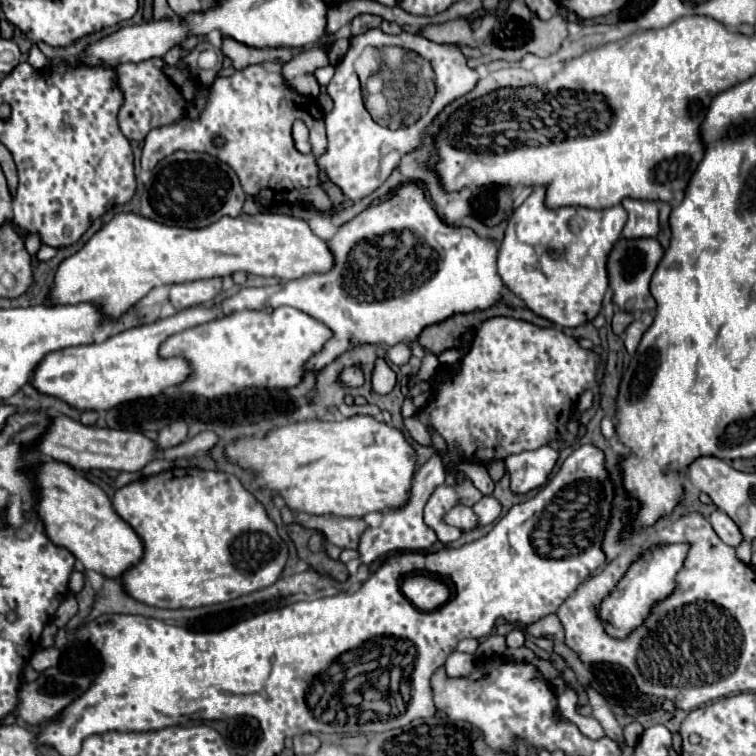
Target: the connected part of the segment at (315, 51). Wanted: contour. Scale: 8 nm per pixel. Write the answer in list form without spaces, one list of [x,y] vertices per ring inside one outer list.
[[[321,45],[321,47],[301,51],[301,53],[293,55],[291,61],[281,65],[281,75],[283,75],[285,83],[293,91],[297,91],[297,93],[301,93],[305,97],[317,97],[319,95],[319,83],[315,81],[313,71],[317,67],[329,65],[325,49],[327,47]]]

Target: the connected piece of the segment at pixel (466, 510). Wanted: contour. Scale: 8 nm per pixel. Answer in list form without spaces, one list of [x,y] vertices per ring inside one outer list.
[[[455,505],[453,509],[449,509],[445,515],[443,515],[443,521],[447,525],[453,525],[453,527],[459,527],[461,531],[471,531],[477,527],[477,515],[473,513],[471,507],[467,505]]]

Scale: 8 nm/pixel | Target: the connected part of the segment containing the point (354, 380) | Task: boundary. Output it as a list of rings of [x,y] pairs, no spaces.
[[[357,367],[345,369],[345,371],[341,373],[341,381],[343,381],[345,385],[349,385],[349,387],[359,387],[359,385],[363,385],[363,373],[361,373],[361,369],[357,369]]]

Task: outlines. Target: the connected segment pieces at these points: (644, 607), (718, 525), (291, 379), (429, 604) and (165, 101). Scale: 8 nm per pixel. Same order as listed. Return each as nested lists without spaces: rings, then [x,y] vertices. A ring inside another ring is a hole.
[[[689,545],[655,547],[629,567],[621,585],[617,585],[617,589],[601,603],[601,619],[605,621],[611,637],[627,637],[637,625],[641,625],[641,621],[645,621],[645,617],[649,617],[649,605],[653,605],[651,601],[659,601],[661,597],[673,593],[673,577],[677,569],[681,569],[687,549]]]
[[[715,511],[715,513],[711,513],[709,521],[711,521],[715,533],[721,537],[721,541],[725,541],[725,543],[731,545],[731,547],[741,545],[741,541],[743,541],[743,533],[739,531],[737,523],[735,523],[727,513],[723,513],[723,511]]]
[[[277,307],[275,311],[235,311],[229,315],[221,315],[209,323],[197,325],[193,329],[171,335],[159,347],[161,357],[183,357],[191,365],[191,375],[179,385],[181,391],[201,395],[207,399],[217,399],[223,395],[241,393],[245,389],[291,389],[303,381],[305,363],[317,355],[323,345],[333,337],[331,329],[317,321],[315,317],[295,309],[295,307]]]
[[[409,573],[401,579],[403,595],[421,611],[435,611],[451,599],[451,587],[429,573]]]
[[[149,59],[137,65],[117,65],[117,87],[123,93],[123,105],[119,109],[119,127],[129,141],[143,141],[145,135],[161,125],[169,125],[181,119],[187,103],[191,103],[201,87],[193,71],[181,63],[167,67],[163,59]]]

